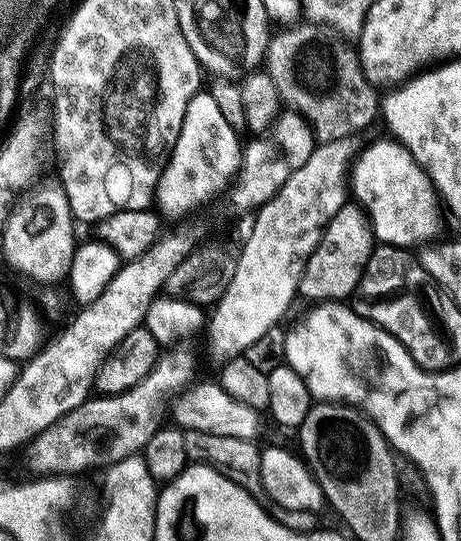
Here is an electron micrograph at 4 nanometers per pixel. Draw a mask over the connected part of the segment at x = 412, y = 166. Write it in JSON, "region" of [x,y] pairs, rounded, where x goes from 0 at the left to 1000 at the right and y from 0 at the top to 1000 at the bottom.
{"region":[[[859,259],[842,261],[813,262],[774,285],[761,309],[764,364],[777,366],[768,368],[792,390],[820,449],[872,458],[937,449],[961,392],[948,346],[881,270]]]}

